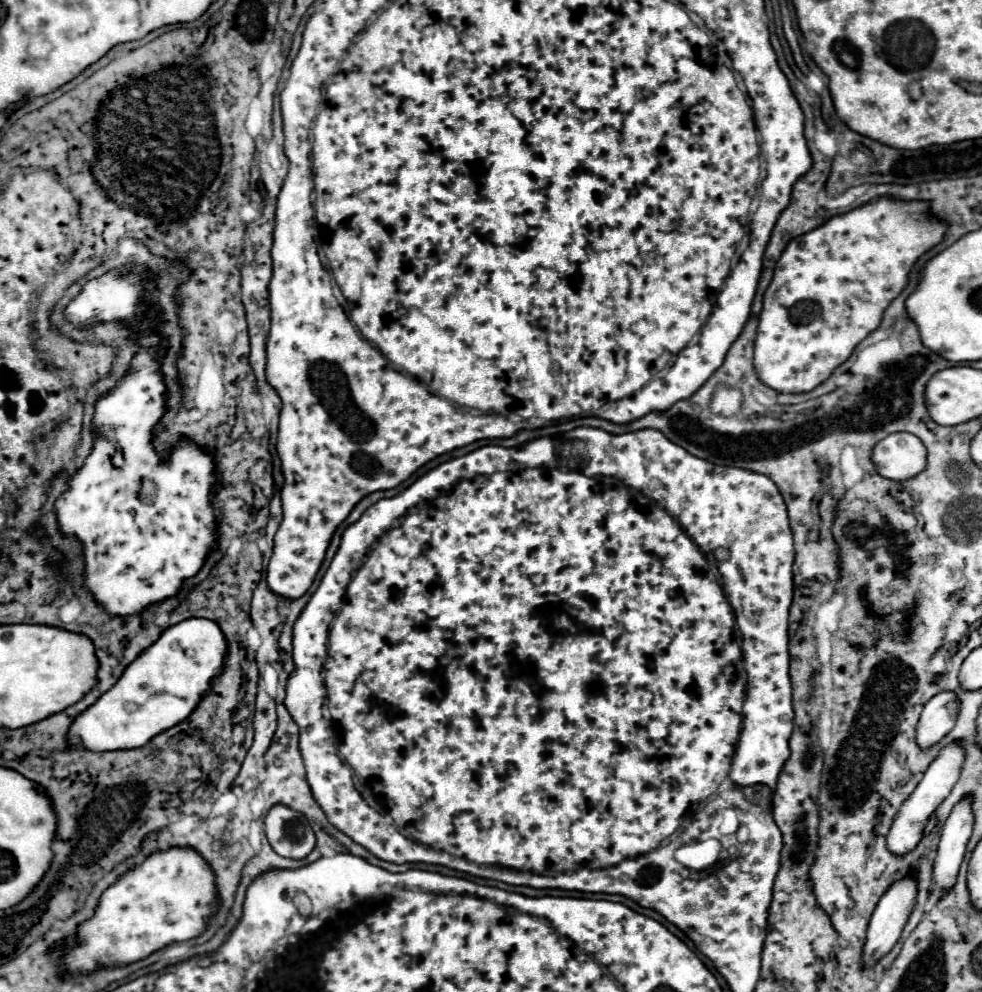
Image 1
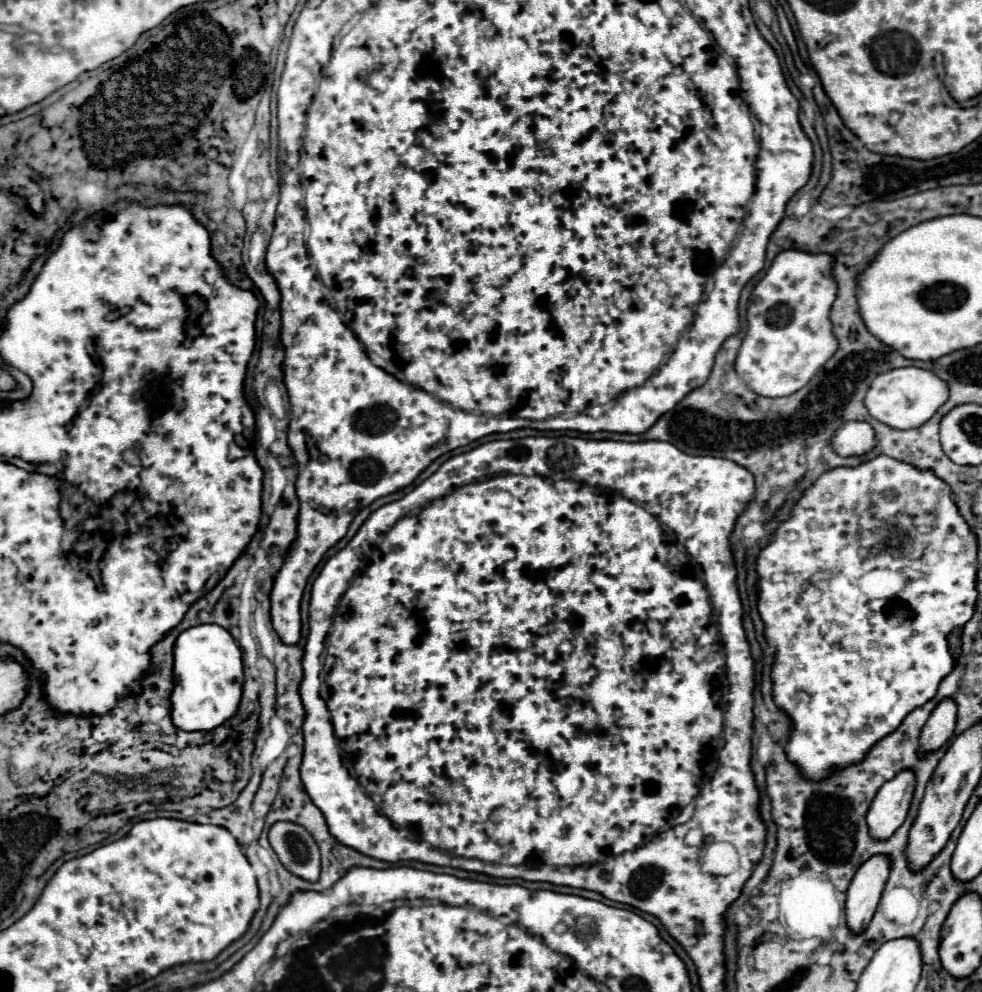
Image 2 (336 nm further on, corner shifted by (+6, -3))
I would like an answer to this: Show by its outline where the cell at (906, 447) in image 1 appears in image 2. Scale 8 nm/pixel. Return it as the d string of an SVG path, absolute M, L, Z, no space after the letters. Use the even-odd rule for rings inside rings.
M849 420L839 426L831 438L831 446L839 456L861 456L873 448L875 430L867 422Z

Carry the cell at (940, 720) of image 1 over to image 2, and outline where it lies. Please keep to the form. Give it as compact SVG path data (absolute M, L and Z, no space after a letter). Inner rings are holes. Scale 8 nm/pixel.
M897 774L897 778L885 782L877 792L867 812L869 834L875 840L889 840L893 832L905 822L909 802L913 796L913 774Z

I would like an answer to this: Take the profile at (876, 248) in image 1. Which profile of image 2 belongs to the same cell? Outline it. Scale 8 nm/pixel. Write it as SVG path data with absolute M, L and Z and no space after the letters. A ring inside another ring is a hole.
M783 250L773 266L751 290L747 306L747 334L735 358L735 370L745 384L759 396L789 396L801 390L813 374L837 350L831 332L829 306L837 296L837 284L829 274L825 254Z

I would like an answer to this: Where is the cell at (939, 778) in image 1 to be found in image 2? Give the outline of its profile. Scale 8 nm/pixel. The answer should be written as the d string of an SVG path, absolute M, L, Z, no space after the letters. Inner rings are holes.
M871 858L857 870L847 890L847 904L845 904L847 928L851 934L859 934L869 926L877 910L881 892L885 888L887 876L889 876L889 862L885 862L885 858Z

